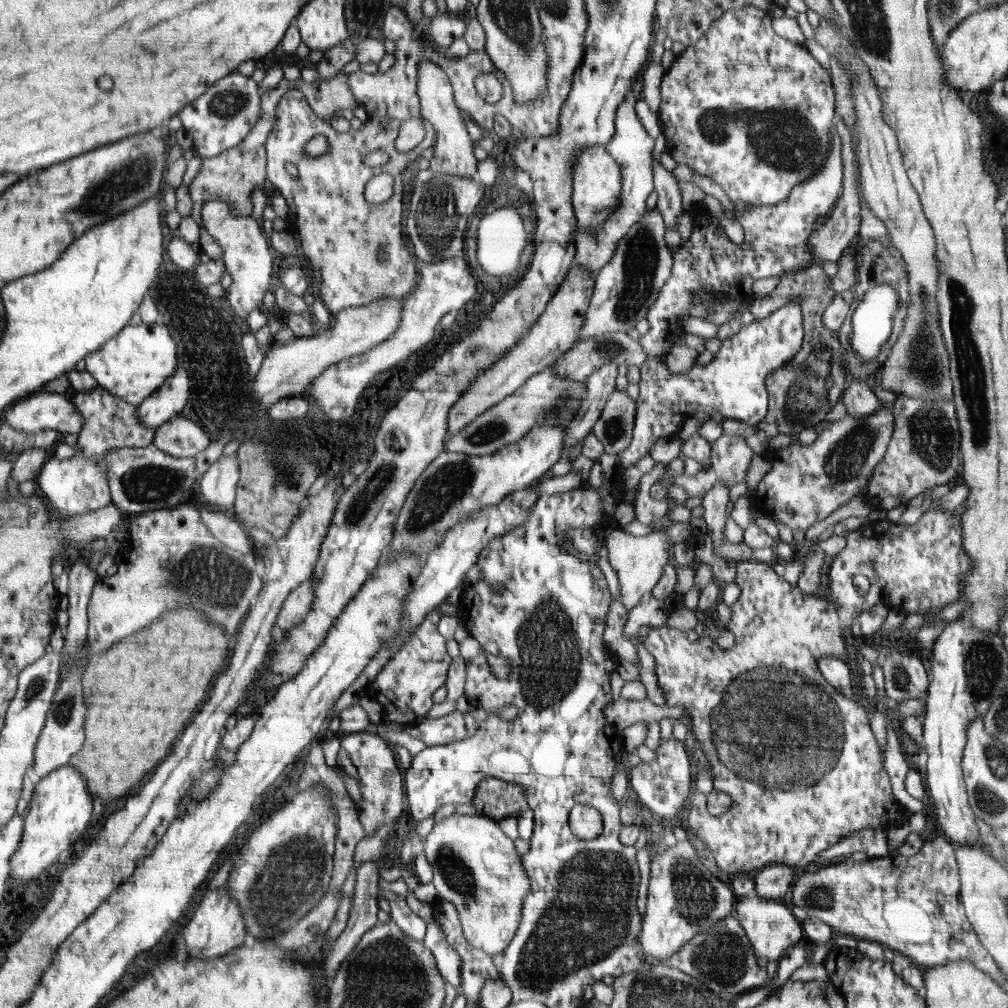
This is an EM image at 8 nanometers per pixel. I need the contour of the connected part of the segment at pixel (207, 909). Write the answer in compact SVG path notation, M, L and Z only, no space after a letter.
M228 882L217 888L208 889L192 916L194 918L190 918L188 926L184 928L186 950L190 956L200 958L224 956L226 952L243 944L247 924L239 904L229 895Z

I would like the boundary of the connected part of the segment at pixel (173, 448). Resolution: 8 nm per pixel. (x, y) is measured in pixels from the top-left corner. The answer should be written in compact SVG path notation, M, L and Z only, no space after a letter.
M181 416L161 424L153 438L154 446L178 458L192 458L206 446L210 446L212 438L191 420Z

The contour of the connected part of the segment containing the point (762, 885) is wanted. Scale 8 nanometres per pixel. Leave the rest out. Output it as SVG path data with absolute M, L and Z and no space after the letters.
M784 864L768 865L753 873L755 894L762 898L782 898L790 890L800 869Z

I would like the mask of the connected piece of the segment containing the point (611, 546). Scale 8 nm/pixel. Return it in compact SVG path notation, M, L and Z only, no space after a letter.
M665 521L645 536L634 536L622 531L621 528L614 529L607 543L610 564L618 576L620 584L620 596L625 609L630 612L636 608L644 594L651 594L652 590L663 577L663 568L672 562L672 549L675 544L684 543L691 538L691 526L687 522Z

